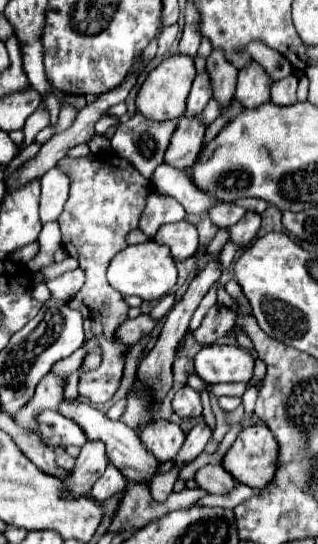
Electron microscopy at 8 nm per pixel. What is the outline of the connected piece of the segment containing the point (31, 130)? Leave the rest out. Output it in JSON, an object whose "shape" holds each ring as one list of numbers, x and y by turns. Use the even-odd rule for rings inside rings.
{"shape":[[38,108,36,112,31,114,22,129,24,133,24,141,19,146,20,152,28,145,33,143,35,136,43,129,50,126,50,110,48,108]]}

